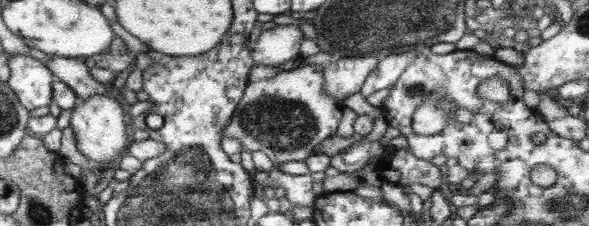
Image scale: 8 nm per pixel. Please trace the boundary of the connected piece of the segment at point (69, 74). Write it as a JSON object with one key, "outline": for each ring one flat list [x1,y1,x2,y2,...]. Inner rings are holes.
{"outline":[[49,55,51,58,47,62,47,67,61,80,72,88,79,100,89,99,95,95,110,94,110,85,103,84,95,80,91,73,90,68,77,58,67,58,59,55]]}

